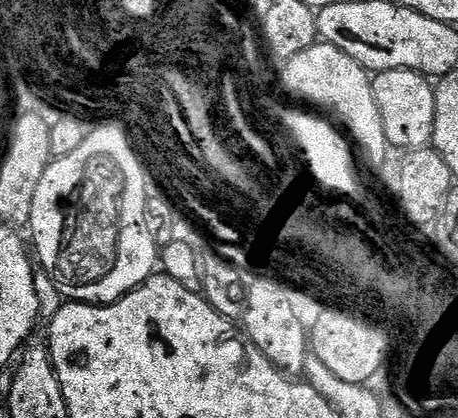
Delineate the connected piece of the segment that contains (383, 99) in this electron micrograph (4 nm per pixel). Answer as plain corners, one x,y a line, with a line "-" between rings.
380,70
373,75
376,108
380,108
380,120
384,120
384,136
391,147
401,152
425,150
434,140
436,120
435,87
424,74
411,70

